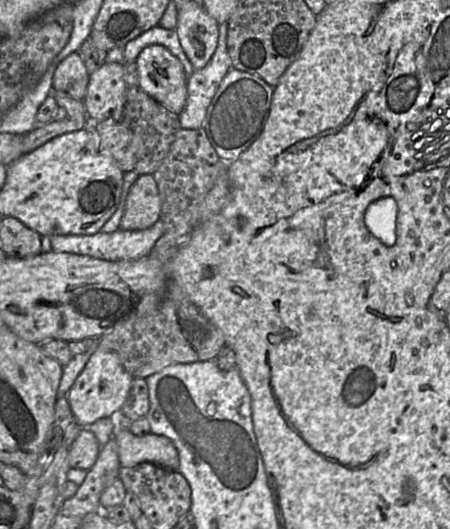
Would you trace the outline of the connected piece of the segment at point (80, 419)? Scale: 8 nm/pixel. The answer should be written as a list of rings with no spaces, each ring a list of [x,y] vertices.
[[[98,345],[67,394],[71,411],[78,424],[87,428],[101,418],[118,419],[133,379],[123,367],[117,353]]]

